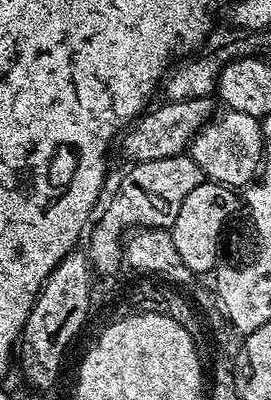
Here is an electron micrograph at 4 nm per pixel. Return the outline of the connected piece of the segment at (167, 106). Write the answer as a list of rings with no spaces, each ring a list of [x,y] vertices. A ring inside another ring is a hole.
[[[191,97],[175,103],[166,101],[163,102],[163,107],[158,107],[155,111],[150,109],[139,115],[120,135],[122,155],[127,159],[127,164],[160,161],[160,157],[172,157],[173,155],[183,154],[189,148],[190,142],[194,140],[198,130],[215,118],[215,100],[211,99]]]

